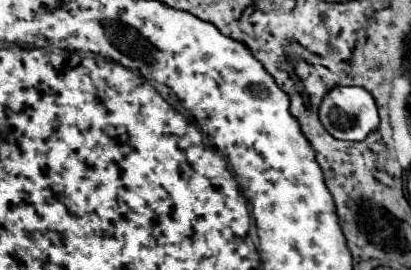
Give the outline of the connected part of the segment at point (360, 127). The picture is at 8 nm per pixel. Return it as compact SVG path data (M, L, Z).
M334 87L320 103L320 121L336 139L364 141L378 129L374 97L362 87Z

